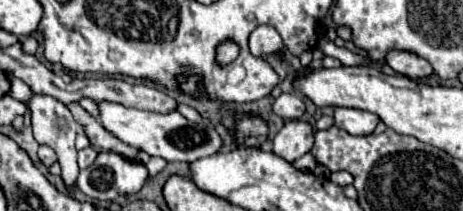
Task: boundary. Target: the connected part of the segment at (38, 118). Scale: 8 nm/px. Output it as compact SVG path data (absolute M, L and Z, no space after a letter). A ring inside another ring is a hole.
M31 95L31 99L25 103L25 107L31 113L31 127L33 127L33 135L37 139L37 143L41 145L49 145L51 149L55 149L59 163L61 163L61 177L67 183L67 187L73 187L77 181L77 149L75 149L75 137L77 137L77 123L71 115L71 111L59 103L57 99L51 99L49 95ZM67 121L67 125L65 125Z

